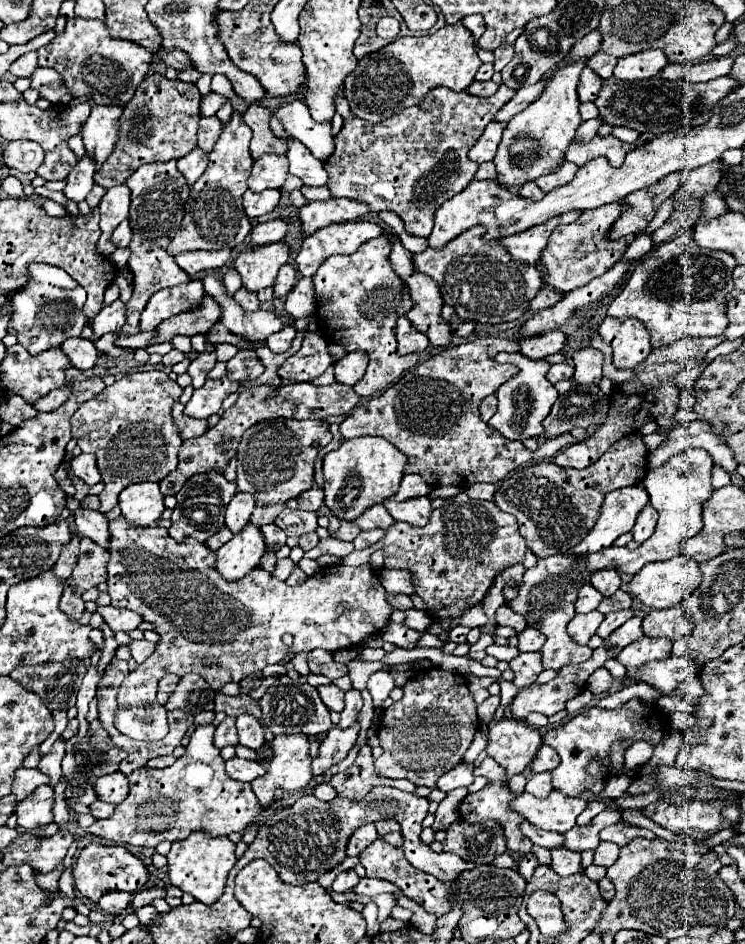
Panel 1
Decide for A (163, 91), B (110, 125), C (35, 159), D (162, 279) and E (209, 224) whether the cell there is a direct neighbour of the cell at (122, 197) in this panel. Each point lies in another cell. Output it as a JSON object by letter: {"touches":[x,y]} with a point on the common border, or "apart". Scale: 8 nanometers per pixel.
{"A":{"touches":[115,186]},"B":"apart","C":"apart","D":{"touches":[129,198]},"E":"apart"}

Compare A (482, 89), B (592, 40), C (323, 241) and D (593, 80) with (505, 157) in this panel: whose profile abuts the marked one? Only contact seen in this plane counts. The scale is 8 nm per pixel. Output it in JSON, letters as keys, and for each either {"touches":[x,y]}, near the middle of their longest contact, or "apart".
{"A":"apart","B":{"touches":[576,60]},"C":"apart","D":{"touches":[577,84]}}

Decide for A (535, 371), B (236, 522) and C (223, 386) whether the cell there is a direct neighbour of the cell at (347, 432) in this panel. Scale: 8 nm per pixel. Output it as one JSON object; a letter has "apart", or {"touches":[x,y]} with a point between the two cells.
{"A":{"touches":[506,363]},"B":"apart","C":"apart"}

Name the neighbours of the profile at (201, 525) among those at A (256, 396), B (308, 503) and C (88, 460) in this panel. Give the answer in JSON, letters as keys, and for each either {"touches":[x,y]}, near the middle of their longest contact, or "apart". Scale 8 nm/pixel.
{"A":{"touches":[196,474]},"B":"apart","C":"apart"}

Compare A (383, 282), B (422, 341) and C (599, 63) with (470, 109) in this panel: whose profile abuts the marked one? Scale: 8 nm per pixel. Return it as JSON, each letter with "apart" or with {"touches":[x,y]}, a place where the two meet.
{"A":"apart","B":"apart","C":"apart"}

